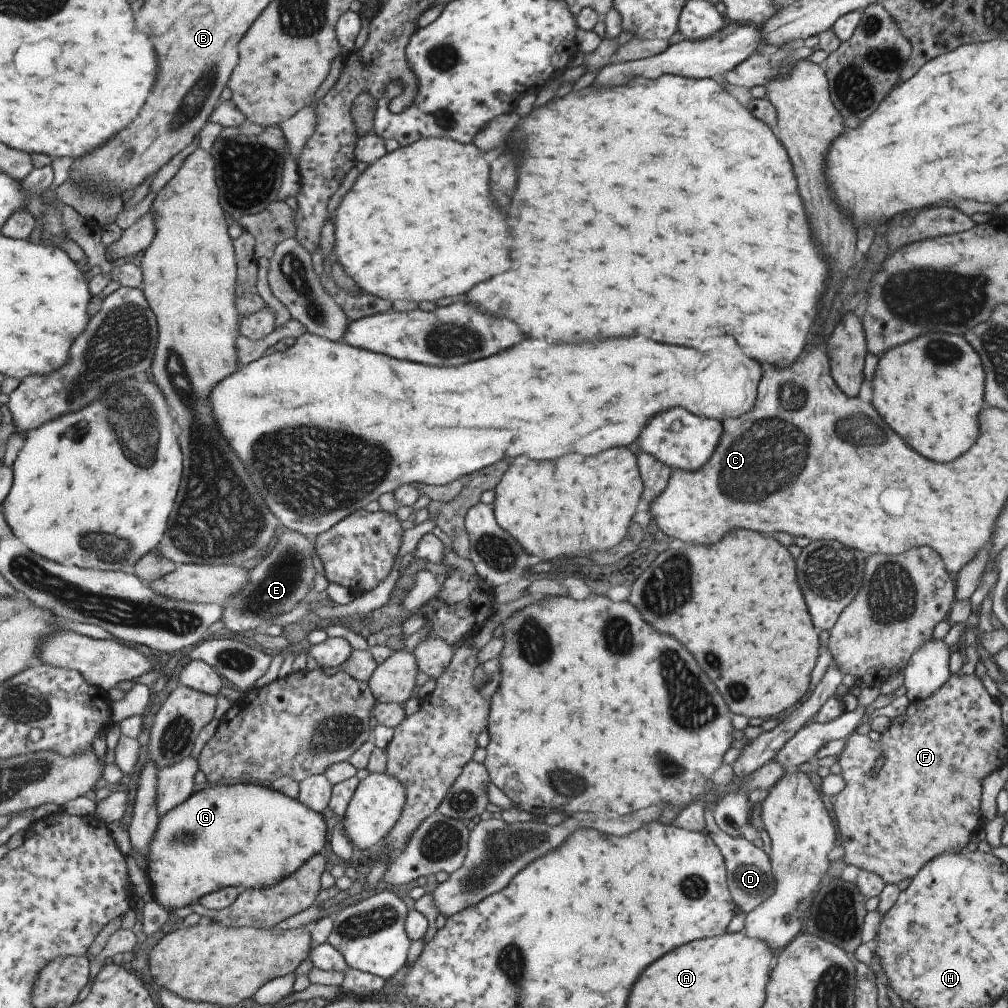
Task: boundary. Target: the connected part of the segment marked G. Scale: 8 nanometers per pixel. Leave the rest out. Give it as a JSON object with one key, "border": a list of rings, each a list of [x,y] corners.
{"border":[[[252,782],[237,783],[233,784],[233,786],[211,785],[203,790],[191,793],[184,801],[181,801],[177,806],[174,806],[170,811],[167,811],[163,816],[158,818],[157,826],[149,839],[146,852],[147,865],[145,872],[150,882],[150,894],[152,895],[150,900],[157,903],[163,910],[169,913],[172,910],[177,910],[177,908],[183,908],[183,906],[189,907],[193,903],[197,903],[203,895],[220,888],[233,887],[239,890],[246,888],[258,890],[270,887],[276,882],[283,880],[288,874],[295,872],[310,856],[316,855],[323,846],[325,846],[325,822],[322,815],[309,810],[309,808],[303,806],[297,799],[287,798],[280,792],[259,787]]]}

